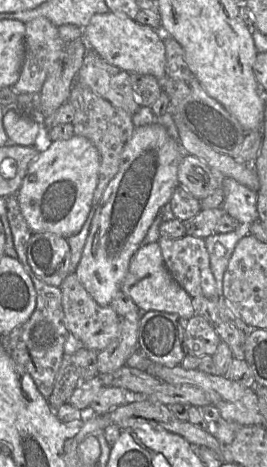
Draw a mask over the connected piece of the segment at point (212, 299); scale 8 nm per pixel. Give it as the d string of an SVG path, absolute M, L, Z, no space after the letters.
M185 235L179 239L160 237L158 240L164 264L173 278L191 297L195 314L204 317L232 352L234 358L244 359L244 342L248 332L243 332L226 323L219 314L219 296L216 292L214 275L210 268L209 254L203 238Z

